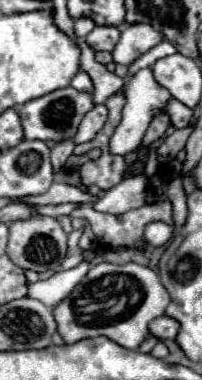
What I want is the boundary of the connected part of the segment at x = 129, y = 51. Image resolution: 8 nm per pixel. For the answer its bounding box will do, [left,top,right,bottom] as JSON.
[113,24,163,66]

